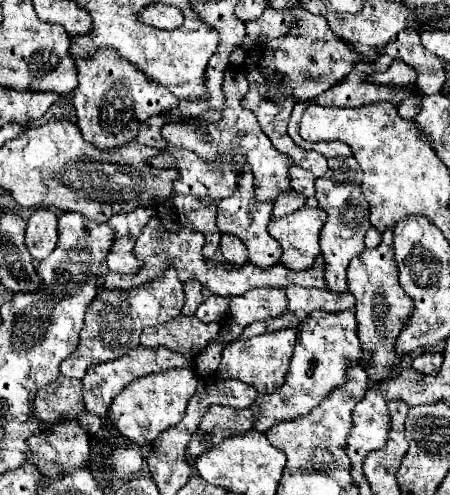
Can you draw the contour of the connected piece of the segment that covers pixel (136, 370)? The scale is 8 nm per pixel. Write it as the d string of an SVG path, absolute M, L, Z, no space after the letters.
M132 348L132 352L126 352L120 360L110 360L108 364L94 364L92 368L88 368L86 376L82 378L84 382L84 402L86 402L86 410L92 414L98 414L100 418L106 418L108 414L108 404L112 402L112 398L126 386L130 384L134 378L138 376L146 376L150 372L162 372L168 368L190 368L194 366L194 362L186 360L184 356L180 356L178 352L172 352L170 348Z

